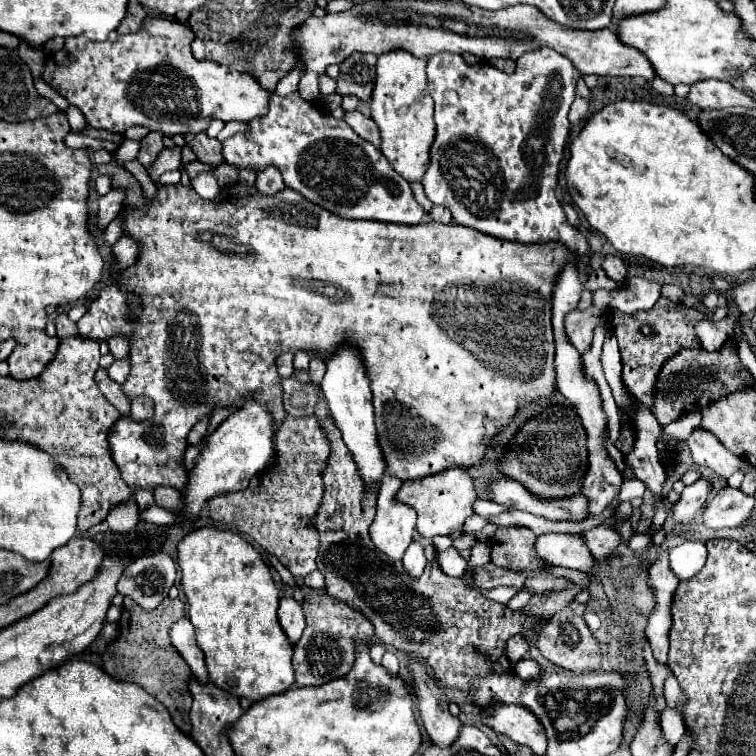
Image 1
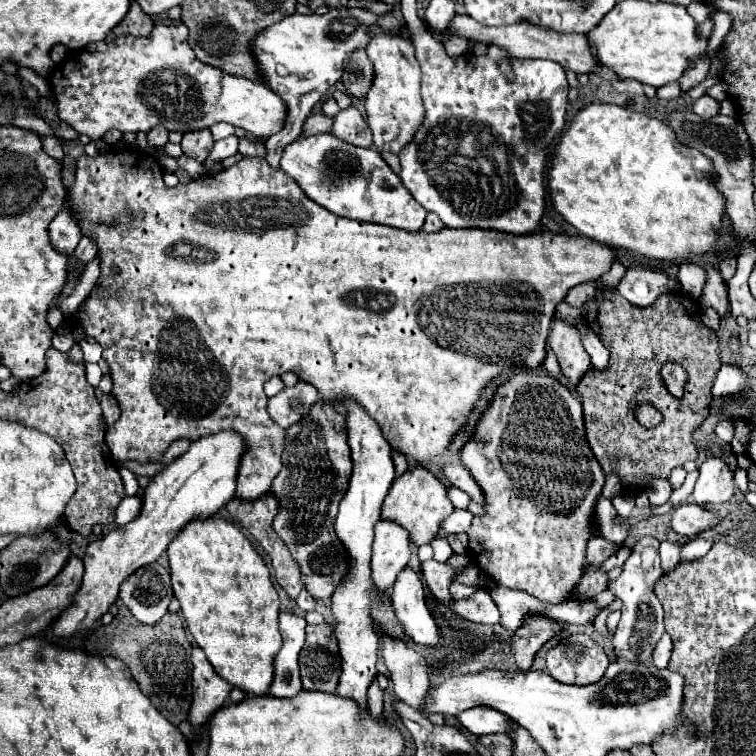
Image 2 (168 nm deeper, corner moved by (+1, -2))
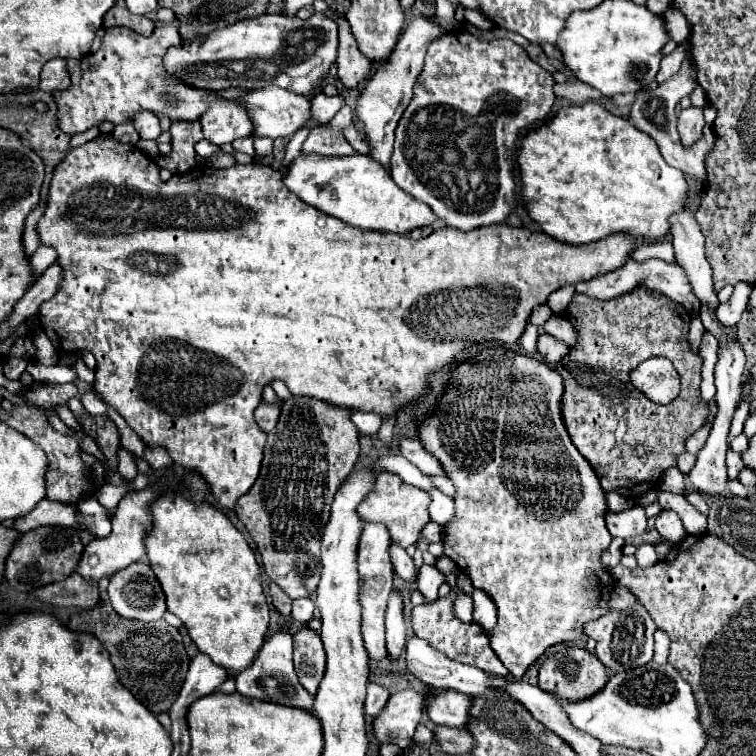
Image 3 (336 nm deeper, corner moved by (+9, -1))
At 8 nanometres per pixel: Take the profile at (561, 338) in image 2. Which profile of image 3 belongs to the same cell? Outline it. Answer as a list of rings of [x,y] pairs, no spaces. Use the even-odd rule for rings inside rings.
[[[542,333],[538,337],[538,351],[546,363],[558,363],[564,359],[564,355],[570,353],[570,347],[564,341],[560,341],[548,333]]]

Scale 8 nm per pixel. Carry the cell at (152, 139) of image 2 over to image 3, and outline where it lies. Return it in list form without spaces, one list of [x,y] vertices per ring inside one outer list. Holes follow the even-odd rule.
[[[142,111],[134,117],[134,127],[136,127],[140,139],[158,139],[158,135],[162,133],[156,115],[148,113],[148,111]]]

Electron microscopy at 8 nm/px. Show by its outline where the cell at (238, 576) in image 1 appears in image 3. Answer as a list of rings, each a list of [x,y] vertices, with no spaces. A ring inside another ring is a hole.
[[[164,495],[152,505],[154,529],[146,537],[146,553],[150,567],[154,569],[164,595],[168,609],[184,623],[188,635],[196,643],[200,653],[206,653],[216,665],[226,671],[240,673],[254,663],[266,631],[268,631],[268,603],[262,593],[260,565],[254,551],[250,549],[244,535],[230,523],[230,519],[212,507],[210,503],[192,503],[180,495]]]

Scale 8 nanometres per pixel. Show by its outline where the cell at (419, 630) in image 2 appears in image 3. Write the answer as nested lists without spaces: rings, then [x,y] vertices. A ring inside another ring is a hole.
[[[392,589],[386,609],[386,649],[390,653],[390,659],[398,659],[406,647],[408,639],[408,627],[404,617],[404,597],[402,591]]]

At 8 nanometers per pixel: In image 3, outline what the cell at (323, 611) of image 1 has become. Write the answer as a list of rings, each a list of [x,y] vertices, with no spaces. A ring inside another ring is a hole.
[[[308,627],[294,635],[294,667],[302,687],[314,697],[326,671],[326,653],[320,635]]]

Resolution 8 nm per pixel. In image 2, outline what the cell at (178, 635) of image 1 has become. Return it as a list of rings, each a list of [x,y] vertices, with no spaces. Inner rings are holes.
[[[198,646],[192,648],[192,664],[192,706],[188,712],[188,722],[194,730],[194,736],[202,736],[202,728],[206,726],[210,714],[228,700],[228,694],[234,686],[214,672],[212,664]]]

